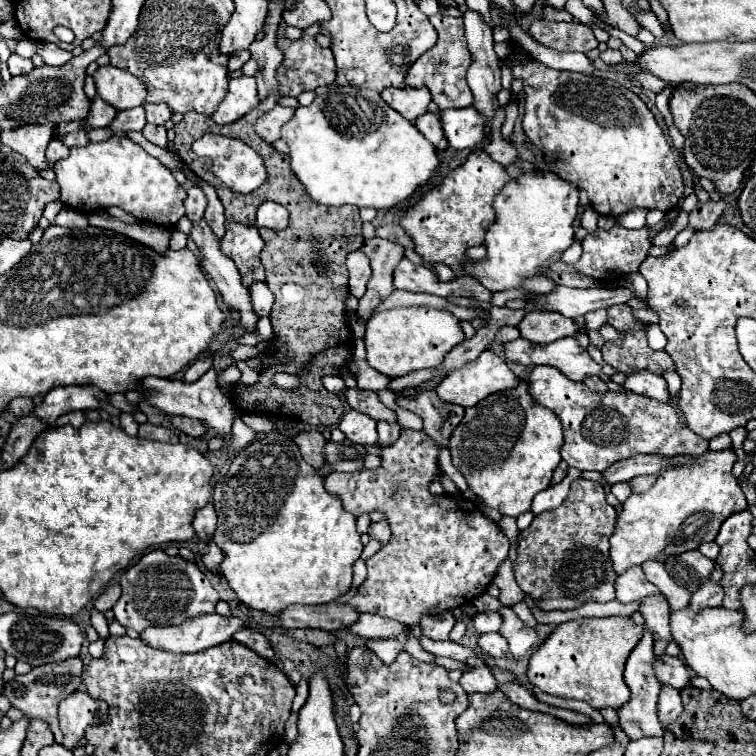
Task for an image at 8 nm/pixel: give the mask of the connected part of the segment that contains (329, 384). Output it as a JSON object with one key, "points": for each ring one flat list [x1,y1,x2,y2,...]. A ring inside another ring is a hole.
{"points":[[328,375,328,377,324,377,324,379,322,379,322,383,324,383,324,387,326,387,330,393,344,397,346,385,344,385,344,379,342,379,342,377,334,377,334,375]]}

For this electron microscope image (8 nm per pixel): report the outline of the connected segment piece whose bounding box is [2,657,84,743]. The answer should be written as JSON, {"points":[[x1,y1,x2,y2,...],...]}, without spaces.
{"points":[[80,657,66,659,60,663,52,663,52,665,40,665,40,667,34,667,26,675,16,675,10,683,4,683,2,695,12,703,12,707,20,709,26,717,30,717,30,719,36,717,36,719,46,721,56,737,56,743,62,743,64,733,60,731,56,709,62,699,66,699,76,689,82,689,82,671,84,671,84,663]]}

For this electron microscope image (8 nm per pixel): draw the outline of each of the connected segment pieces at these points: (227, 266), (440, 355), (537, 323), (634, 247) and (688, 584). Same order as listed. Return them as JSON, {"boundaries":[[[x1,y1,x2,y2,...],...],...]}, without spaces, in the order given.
{"boundaries":[[[206,219,194,223,194,227,190,231,190,239,196,243,196,247,200,251,202,269,214,279,226,305,240,311,242,325,248,331,254,331,258,317,252,311,248,289,240,283,240,273,238,273,234,261,222,253,220,239,212,233]],[[394,307,376,313,366,323,366,359,370,367,382,371,388,377,402,377,416,369,438,367,444,357,464,341,460,319,448,309,434,307]],[[532,311,526,313,526,317,518,325,520,335,532,343,546,345,562,337,570,337,578,333,578,325,560,315,560,313,550,313,550,311]],[[616,221,616,225,612,229,608,229,608,231,596,229,590,235,584,237,584,241,582,241,584,253,582,253,582,257,576,263,570,265,559,260,550,269,558,271,558,273,568,273,568,271,570,273,582,273,582,275,588,275,588,277,592,277,596,281,606,281,606,279,612,281,616,277,624,277,628,273,638,271,642,259,648,255,648,251,650,251,652,245,654,245,652,243,652,231,650,231,648,225,632,231,632,229,622,227]],[[688,551,678,555,676,559,666,559,664,567,678,585,694,593,702,583,710,579,714,571,714,561,700,555,700,551]]]}

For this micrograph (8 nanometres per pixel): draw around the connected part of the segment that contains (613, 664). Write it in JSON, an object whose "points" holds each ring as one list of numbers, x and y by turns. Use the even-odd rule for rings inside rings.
{"points":[[602,617,602,619,576,619,562,623,554,633,532,653,528,663,528,679,544,693,564,699,576,699,592,705,594,709,620,709,630,699,630,689,624,683,624,663,628,651,640,639,638,623,624,623,630,617]]}

